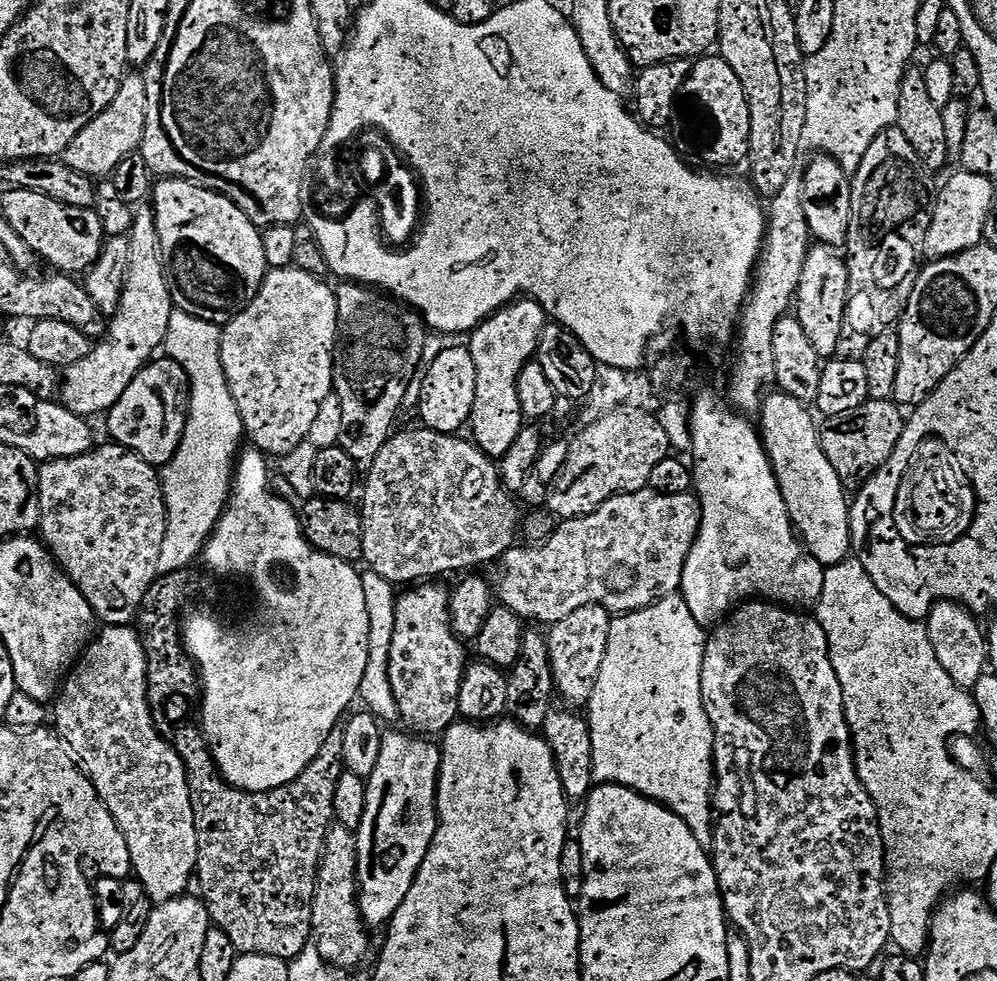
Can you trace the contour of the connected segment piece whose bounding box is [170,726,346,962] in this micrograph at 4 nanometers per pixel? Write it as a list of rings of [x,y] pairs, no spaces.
[[[193,726],[188,736],[176,732],[170,738],[184,767],[188,769],[188,785],[200,851],[194,876],[198,884],[200,880],[199,895],[208,907],[209,921],[225,932],[237,953],[253,952],[289,962],[295,960],[312,940],[312,904],[316,901],[316,878],[320,874],[320,860],[324,857],[328,831],[336,819],[334,792],[338,790],[341,774],[346,771],[343,743],[329,743],[320,751],[315,762],[286,786],[269,792],[244,792],[220,775],[199,727]]]

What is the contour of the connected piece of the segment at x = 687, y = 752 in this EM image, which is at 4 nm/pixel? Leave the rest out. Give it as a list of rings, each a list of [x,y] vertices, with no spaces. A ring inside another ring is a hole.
[[[683,595],[667,596],[664,600],[652,604],[649,608],[643,608],[637,612],[620,614],[615,617],[610,626],[608,635],[608,645],[606,654],[602,662],[602,670],[598,674],[598,682],[594,686],[592,702],[588,705],[586,721],[592,737],[593,752],[593,772],[592,775],[597,781],[606,784],[621,784],[624,788],[633,788],[641,796],[647,796],[649,800],[656,801],[670,809],[698,838],[698,842],[708,846],[712,842],[712,830],[714,827],[714,812],[711,807],[692,808],[692,791],[695,790],[696,776],[700,780],[709,779],[712,767],[712,747],[714,746],[714,730],[710,726],[710,718],[704,709],[702,702],[702,662],[704,661],[704,645],[706,643],[705,629],[701,628],[700,623],[690,614],[690,606],[685,602]]]

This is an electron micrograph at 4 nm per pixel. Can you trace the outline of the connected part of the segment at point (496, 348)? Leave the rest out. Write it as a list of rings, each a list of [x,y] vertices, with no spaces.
[[[517,298],[510,304],[504,305],[492,316],[487,316],[477,328],[470,333],[470,351],[474,358],[474,370],[478,374],[478,382],[474,390],[474,410],[470,421],[471,439],[477,448],[489,458],[503,458],[514,446],[514,438],[518,438],[520,429],[525,427],[526,421],[522,414],[522,406],[518,406],[518,374],[522,374],[525,366],[533,363],[538,342],[545,324],[550,317],[541,304],[531,298]]]

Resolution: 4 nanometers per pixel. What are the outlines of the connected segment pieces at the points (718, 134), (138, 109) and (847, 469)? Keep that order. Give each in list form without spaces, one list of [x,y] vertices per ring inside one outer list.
[[[706,54],[699,57],[688,73],[688,92],[698,96],[712,116],[712,142],[701,161],[709,167],[730,166],[742,163],[749,157],[750,116],[748,99],[732,68],[719,54]]]
[[[125,84],[115,95],[114,102],[75,136],[74,142],[62,153],[62,162],[76,173],[94,180],[109,177],[124,158],[139,149],[145,130],[145,106],[143,85]]]
[[[869,400],[858,410],[850,410],[841,416],[830,416],[823,421],[818,435],[820,445],[834,470],[845,482],[863,482],[878,471],[896,452],[904,433],[906,416],[901,405],[892,400]]]

